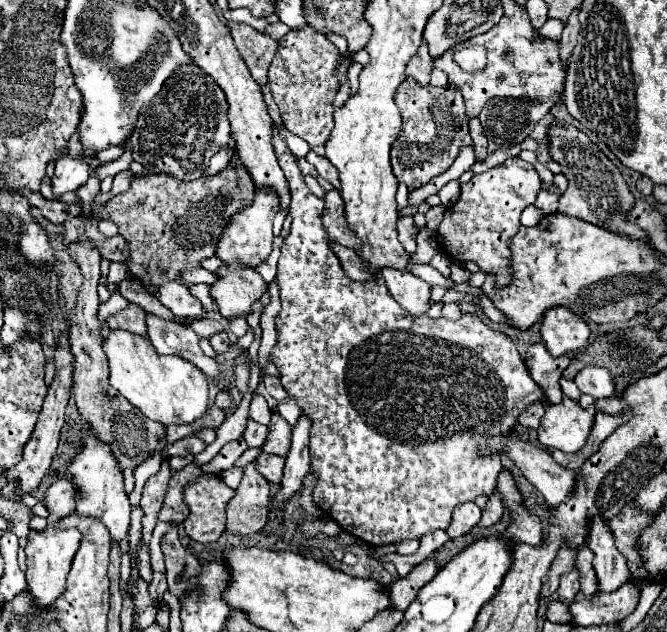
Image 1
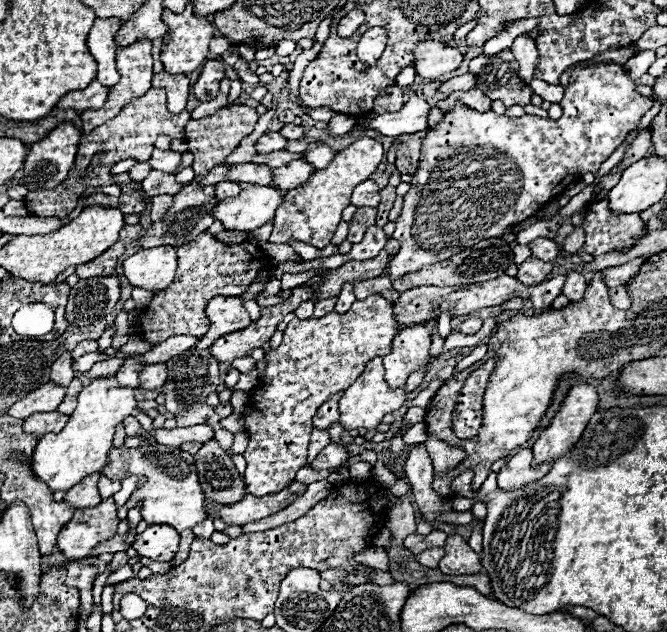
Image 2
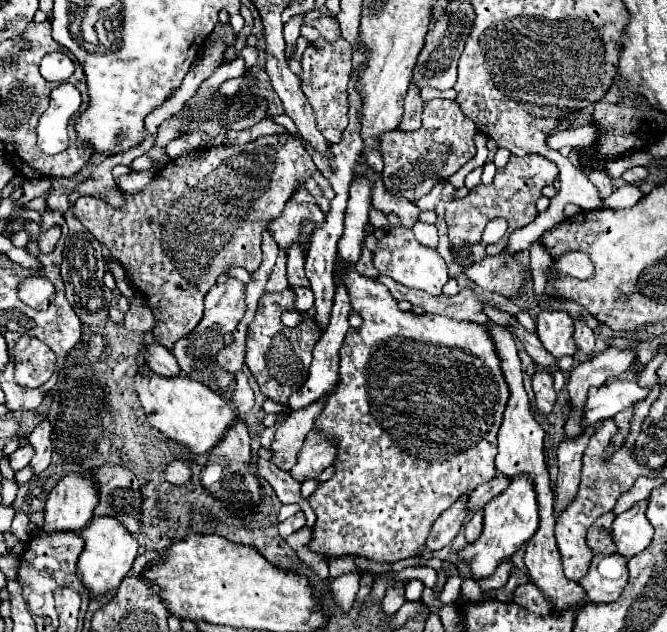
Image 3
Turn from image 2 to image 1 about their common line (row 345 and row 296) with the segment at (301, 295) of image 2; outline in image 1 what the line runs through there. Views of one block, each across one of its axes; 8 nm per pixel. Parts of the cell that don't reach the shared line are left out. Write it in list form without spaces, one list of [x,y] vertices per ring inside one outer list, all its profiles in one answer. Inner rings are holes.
[[[222,264],[220,280],[212,286],[212,298],[226,320],[248,318],[252,304],[266,294],[266,282],[256,270],[236,268],[236,264]]]

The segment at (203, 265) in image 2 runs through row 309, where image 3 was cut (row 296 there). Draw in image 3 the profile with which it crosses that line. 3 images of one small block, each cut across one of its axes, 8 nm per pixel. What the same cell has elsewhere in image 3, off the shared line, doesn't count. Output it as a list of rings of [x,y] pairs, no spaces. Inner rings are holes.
[[[296,134],[290,136],[260,136],[254,142],[248,144],[236,144],[236,146],[216,146],[216,148],[198,148],[186,156],[180,156],[176,160],[170,160],[166,166],[162,166],[156,176],[148,182],[148,186],[140,192],[140,194],[126,194],[126,206],[124,208],[112,208],[110,204],[102,202],[100,198],[94,196],[82,196],[74,202],[74,216],[78,216],[78,220],[94,234],[94,238],[106,246],[110,250],[110,254],[124,266],[126,276],[130,278],[130,282],[134,284],[134,288],[138,292],[142,292],[148,298],[148,306],[152,308],[152,314],[158,320],[158,326],[152,330],[156,334],[156,338],[160,340],[162,346],[172,348],[172,344],[176,340],[180,340],[182,336],[186,336],[188,332],[192,332],[198,324],[198,320],[202,318],[202,310],[204,310],[204,296],[208,294],[208,290],[216,284],[216,278],[224,272],[228,272],[232,266],[240,266],[246,268],[248,272],[256,272],[262,264],[262,232],[268,228],[268,224],[272,220],[276,220],[280,216],[280,212],[284,210],[284,204],[292,198],[292,194],[298,190],[300,184],[304,184],[308,178],[314,178],[322,190],[322,194],[332,200],[334,192],[332,186],[328,184],[328,180],[320,174],[320,170],[316,168],[316,164],[312,162],[312,156],[304,150],[304,144],[300,142],[300,138]]]

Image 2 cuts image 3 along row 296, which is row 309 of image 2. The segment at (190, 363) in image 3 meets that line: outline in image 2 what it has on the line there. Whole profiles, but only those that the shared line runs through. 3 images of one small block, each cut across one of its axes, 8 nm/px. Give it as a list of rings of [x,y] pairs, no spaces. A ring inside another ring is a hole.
[[[214,296],[206,306],[206,316],[210,318],[210,330],[193,349],[208,349],[220,336],[242,330],[252,322],[240,296]]]

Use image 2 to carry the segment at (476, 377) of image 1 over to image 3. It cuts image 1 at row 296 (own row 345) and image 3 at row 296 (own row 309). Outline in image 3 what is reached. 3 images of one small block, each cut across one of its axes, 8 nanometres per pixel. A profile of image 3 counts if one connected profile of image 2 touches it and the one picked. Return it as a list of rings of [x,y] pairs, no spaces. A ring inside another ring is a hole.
[[[350,268],[350,272],[346,272],[344,282],[348,286],[352,310],[364,318],[364,324],[356,330],[348,330],[348,336],[340,348],[338,386],[332,392],[332,396],[328,398],[326,408],[322,410],[322,414],[318,416],[318,420],[314,424],[314,430],[318,430],[324,436],[334,436],[338,440],[338,456],[334,460],[334,466],[336,466],[334,476],[330,480],[322,482],[316,488],[316,492],[310,496],[310,506],[316,512],[316,524],[314,524],[312,540],[308,542],[308,550],[316,552],[322,558],[360,556],[360,558],[368,558],[368,560],[380,562],[380,564],[394,564],[398,560],[418,556],[418,552],[426,546],[426,538],[430,534],[432,524],[446,508],[452,506],[454,500],[458,500],[458,496],[468,492],[468,488],[476,488],[476,484],[484,484],[484,482],[492,480],[492,476],[496,474],[496,468],[494,468],[496,434],[498,434],[498,428],[502,424],[502,412],[506,408],[510,392],[508,392],[508,386],[504,382],[504,376],[500,370],[500,360],[494,352],[494,344],[492,344],[484,326],[456,322],[448,316],[436,316],[436,314],[414,316],[412,312],[402,312],[398,308],[398,302],[392,298],[390,290],[384,284],[360,276],[354,268]],[[460,430],[464,430],[464,434],[466,432],[468,434],[466,434],[466,440],[456,442],[456,434]]]

